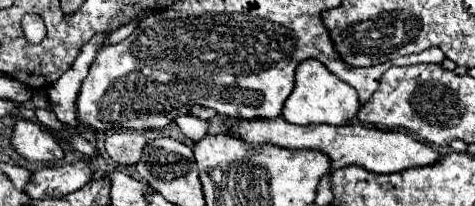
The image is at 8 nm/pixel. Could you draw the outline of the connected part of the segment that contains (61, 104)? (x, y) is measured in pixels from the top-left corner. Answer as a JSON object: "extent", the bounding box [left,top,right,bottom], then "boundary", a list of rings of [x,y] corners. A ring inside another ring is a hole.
{"extent":[44,33,110,127],"boundary":[[[98,33],[96,37],[92,37],[86,47],[82,47],[78,59],[74,61],[72,69],[68,73],[64,73],[56,83],[54,87],[48,87],[44,89],[50,97],[50,103],[52,103],[52,109],[54,113],[58,113],[58,119],[66,125],[72,125],[76,127],[76,97],[78,97],[78,91],[80,91],[80,85],[84,81],[84,77],[88,75],[88,67],[90,63],[94,61],[94,55],[96,51],[106,43],[106,39],[110,37],[110,33]]]}

